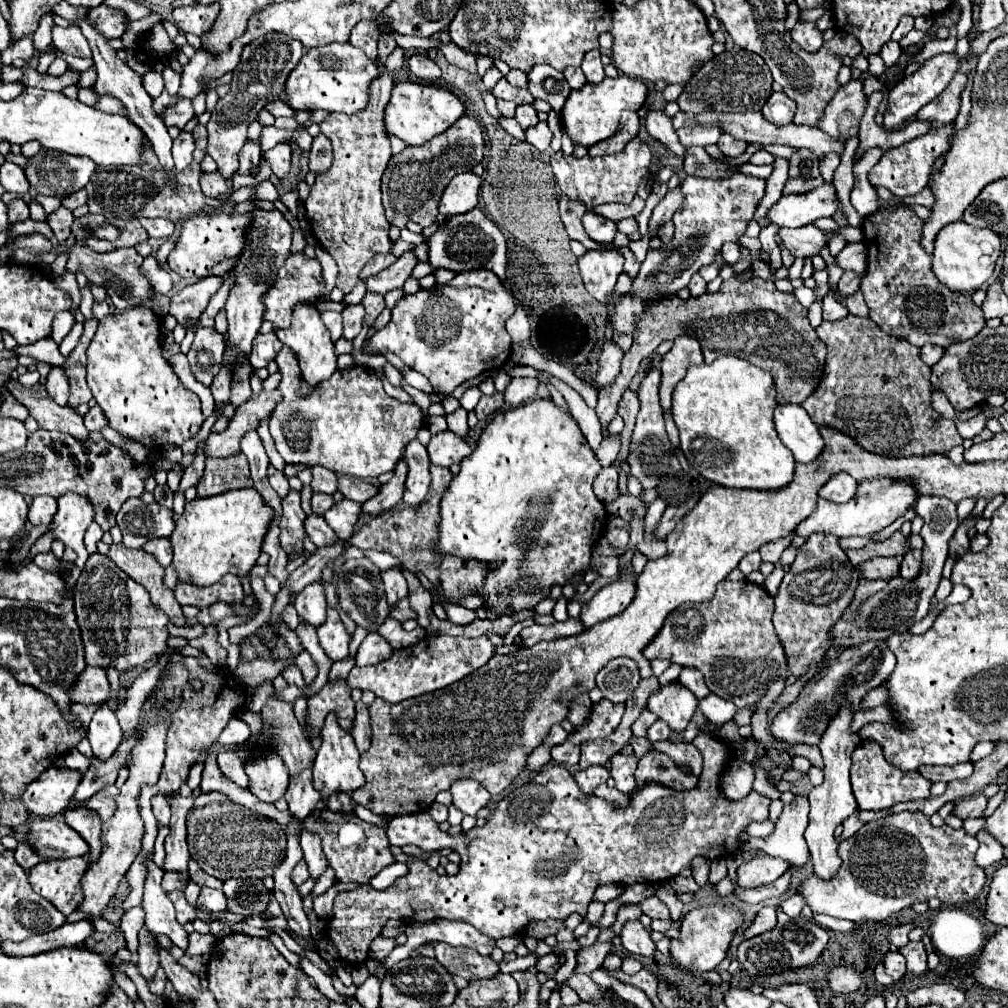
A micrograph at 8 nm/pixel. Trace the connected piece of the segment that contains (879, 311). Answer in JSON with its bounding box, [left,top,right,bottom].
[861,202,983,348]

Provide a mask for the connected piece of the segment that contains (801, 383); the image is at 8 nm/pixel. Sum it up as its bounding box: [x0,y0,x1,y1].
[595,276,827,436]

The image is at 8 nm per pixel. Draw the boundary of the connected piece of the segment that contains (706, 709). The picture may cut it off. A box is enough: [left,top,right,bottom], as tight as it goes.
[698,693,738,727]

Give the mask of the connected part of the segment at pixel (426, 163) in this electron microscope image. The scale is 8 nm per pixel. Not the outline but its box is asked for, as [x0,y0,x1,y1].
[383,116,483,228]

